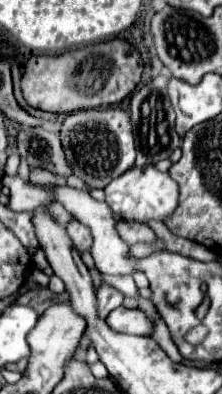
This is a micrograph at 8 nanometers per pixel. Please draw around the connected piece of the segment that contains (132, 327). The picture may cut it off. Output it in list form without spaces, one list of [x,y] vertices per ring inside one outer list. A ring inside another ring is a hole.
[[[125,307],[113,309],[107,317],[107,325],[113,331],[121,331],[129,335],[149,335],[153,327],[141,309],[125,309]]]

